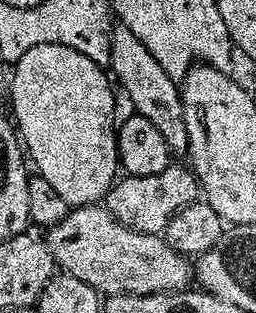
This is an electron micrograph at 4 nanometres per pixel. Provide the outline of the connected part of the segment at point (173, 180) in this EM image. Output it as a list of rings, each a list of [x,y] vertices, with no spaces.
[[[170,165],[162,173],[154,173],[154,177],[128,175],[121,178],[108,192],[106,200],[108,214],[117,219],[123,227],[129,227],[131,231],[143,235],[163,236],[173,217],[182,209],[197,202],[202,195],[200,181],[196,178],[195,171],[184,167]]]

